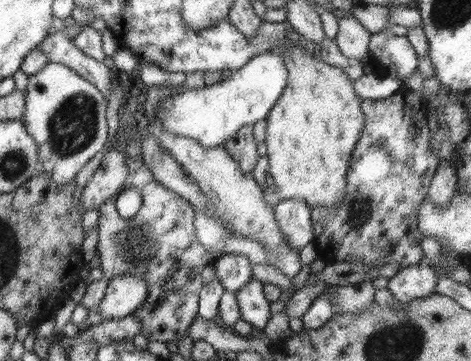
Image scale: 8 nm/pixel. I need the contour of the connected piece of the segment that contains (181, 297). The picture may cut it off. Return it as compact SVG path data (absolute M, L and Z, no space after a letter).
M129 157L126 159L128 177L120 193L126 189L138 189L142 192L142 207L132 219L122 219L116 211L115 199L111 198L100 207L98 219L98 241L96 251L100 257L100 269L103 278L108 281L123 273L134 276L144 276L148 295L146 299L133 311L133 314L141 321L140 335L144 335L148 341L178 342L189 332L189 327L199 315L199 294L203 285L201 271L209 264L214 263L213 255L198 241L194 219L195 209L182 197L167 189L154 178L150 169L143 163L141 157Z

